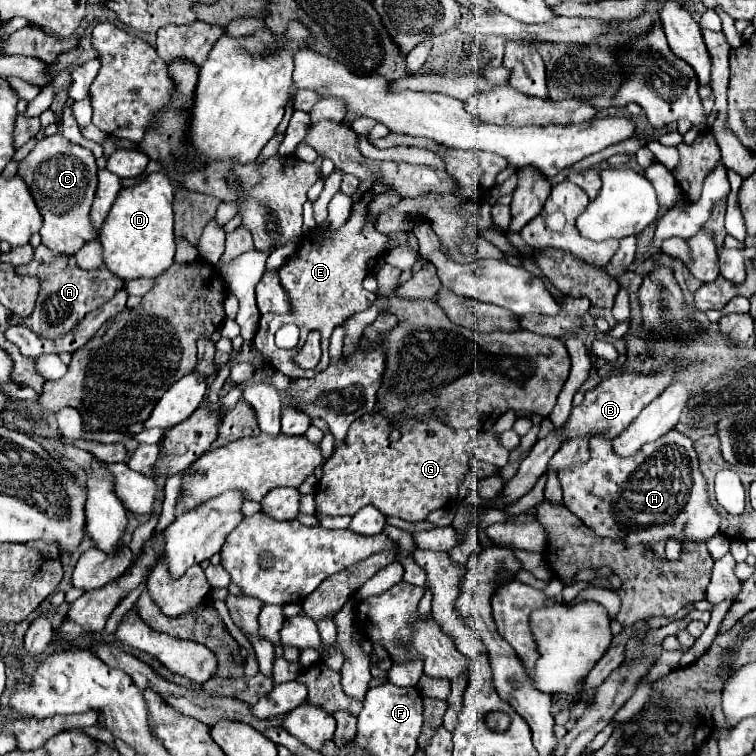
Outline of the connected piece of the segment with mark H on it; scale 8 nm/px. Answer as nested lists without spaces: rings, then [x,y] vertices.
[[[670,430],[658,440],[644,444],[636,454],[632,456],[618,456],[612,446],[612,438],[606,438],[604,434],[596,434],[590,440],[590,458],[584,462],[574,462],[572,466],[558,472],[558,480],[564,492],[564,506],[576,514],[596,536],[610,538],[614,542],[624,542],[626,546],[642,544],[646,548],[652,548],[658,542],[678,540],[680,544],[686,542],[708,542],[716,534],[720,534],[720,520],[722,516],[716,512],[716,508],[710,504],[708,498],[708,486],[706,478],[700,470],[700,462],[694,450],[694,442],[678,432]]]

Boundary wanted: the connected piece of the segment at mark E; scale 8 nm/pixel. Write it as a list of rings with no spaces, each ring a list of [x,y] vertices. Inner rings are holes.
[[[376,182],[358,202],[354,202],[350,216],[342,228],[334,230],[330,236],[324,236],[320,228],[310,232],[310,236],[304,236],[304,240],[296,250],[296,256],[280,268],[280,282],[290,296],[292,314],[288,316],[264,314],[260,318],[260,326],[254,336],[254,346],[264,354],[266,364],[274,366],[276,370],[280,370],[290,378],[312,378],[314,374],[330,366],[328,342],[334,328],[340,326],[352,314],[368,310],[376,300],[376,294],[364,290],[362,282],[370,274],[368,262],[384,256],[392,246],[390,246],[390,238],[386,234],[380,234],[374,224],[378,214],[392,210],[394,204],[400,200],[402,200],[400,194],[392,190],[386,182]],[[286,324],[296,324],[300,328],[300,342],[292,350],[282,350],[274,344],[274,334]],[[312,330],[318,330],[322,334],[322,358],[314,370],[304,370],[294,362],[294,356],[304,346],[306,336]]]

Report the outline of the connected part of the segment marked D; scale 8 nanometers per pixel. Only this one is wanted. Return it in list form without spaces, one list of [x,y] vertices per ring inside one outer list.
[[[164,172],[146,174],[130,188],[122,188],[102,226],[98,240],[104,248],[106,268],[122,280],[154,278],[174,262],[174,188]]]

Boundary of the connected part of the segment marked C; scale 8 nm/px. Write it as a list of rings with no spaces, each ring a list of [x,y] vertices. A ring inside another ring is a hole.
[[[60,134],[46,136],[38,140],[32,152],[18,164],[18,176],[28,184],[28,190],[44,218],[40,236],[46,248],[58,254],[76,254],[86,242],[96,238],[88,214],[96,196],[98,166],[90,150],[68,142]]]

